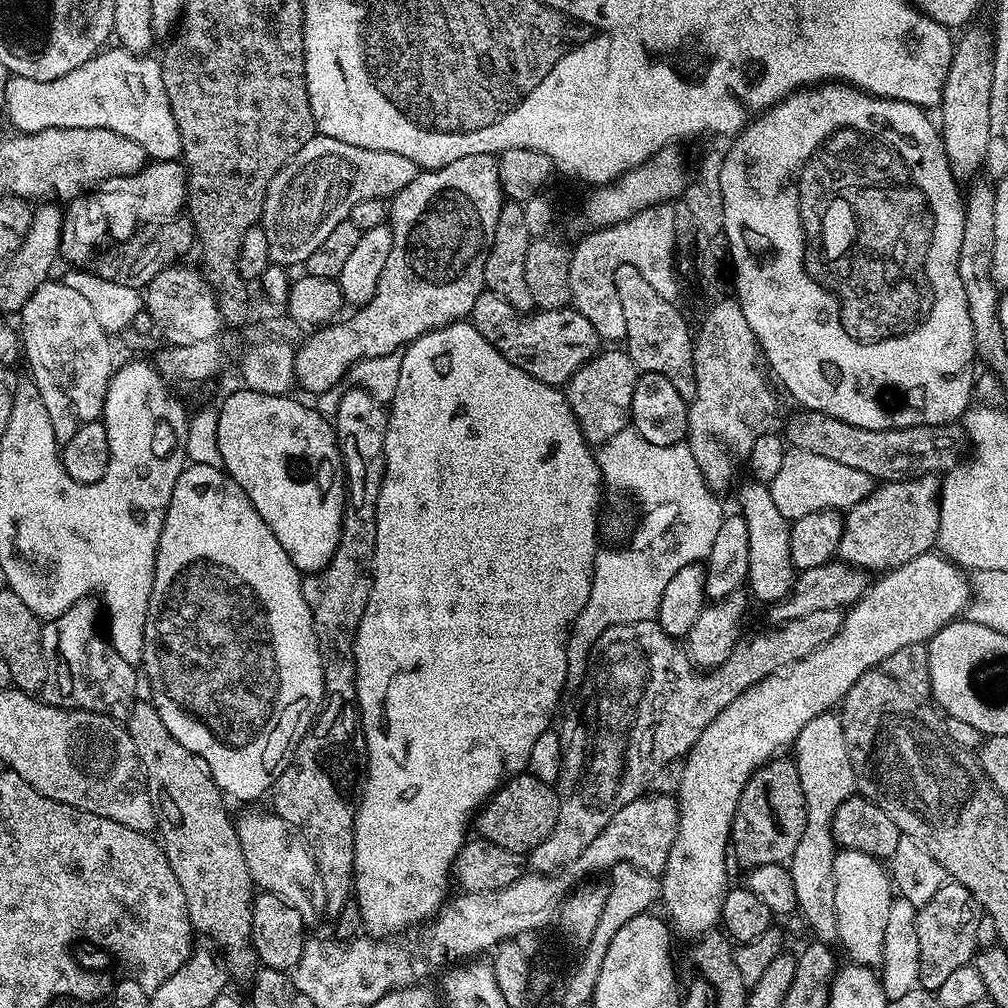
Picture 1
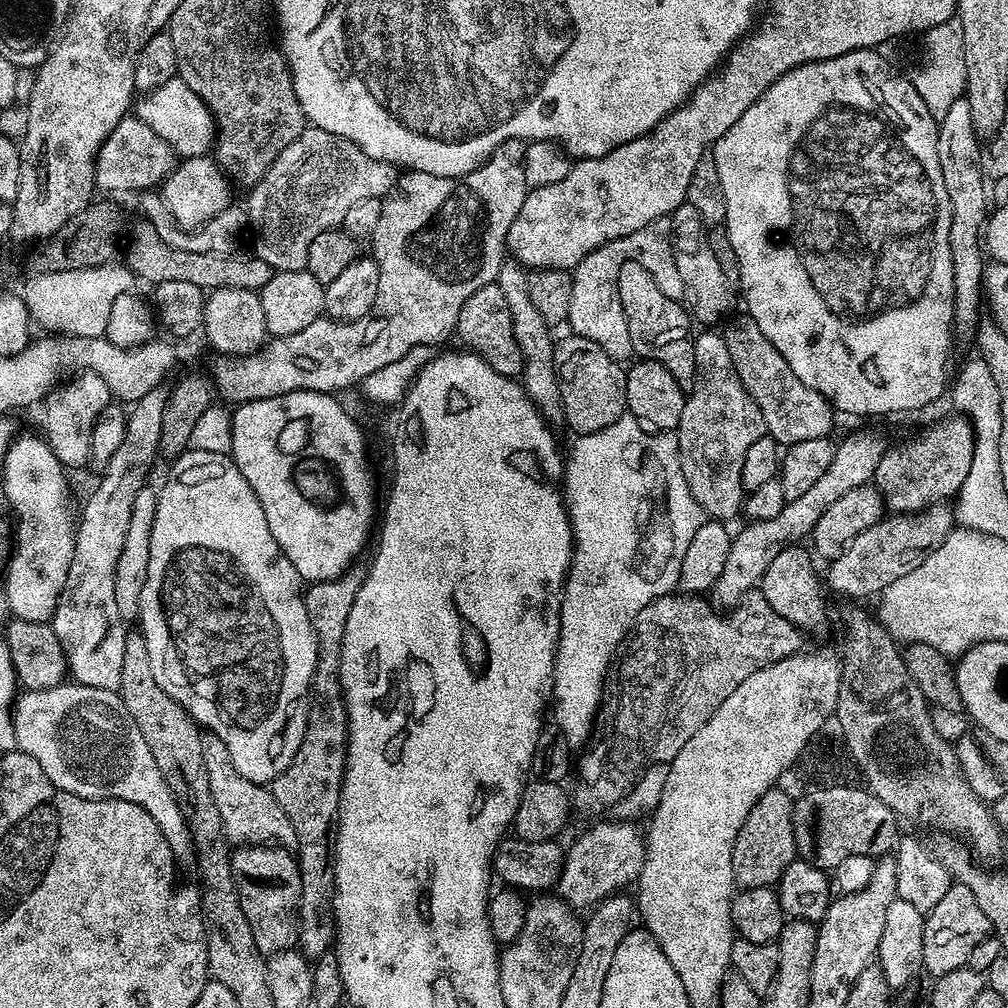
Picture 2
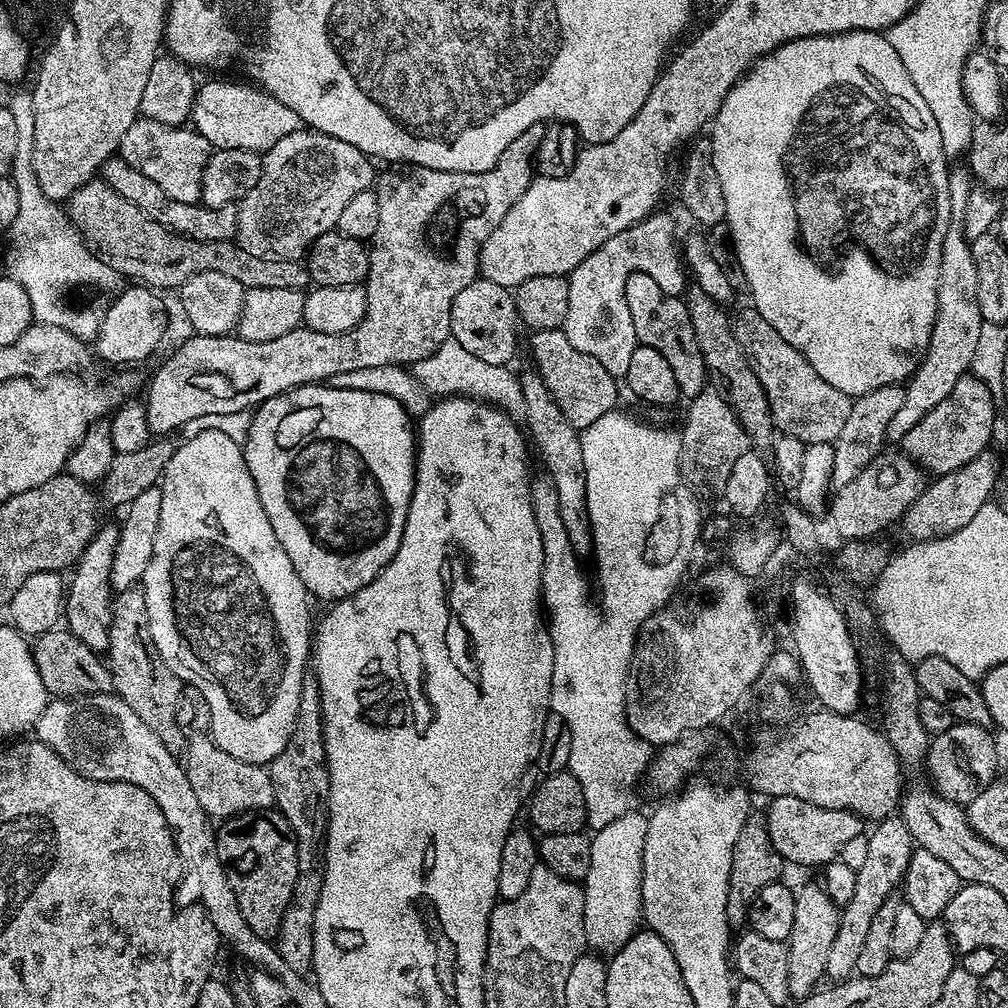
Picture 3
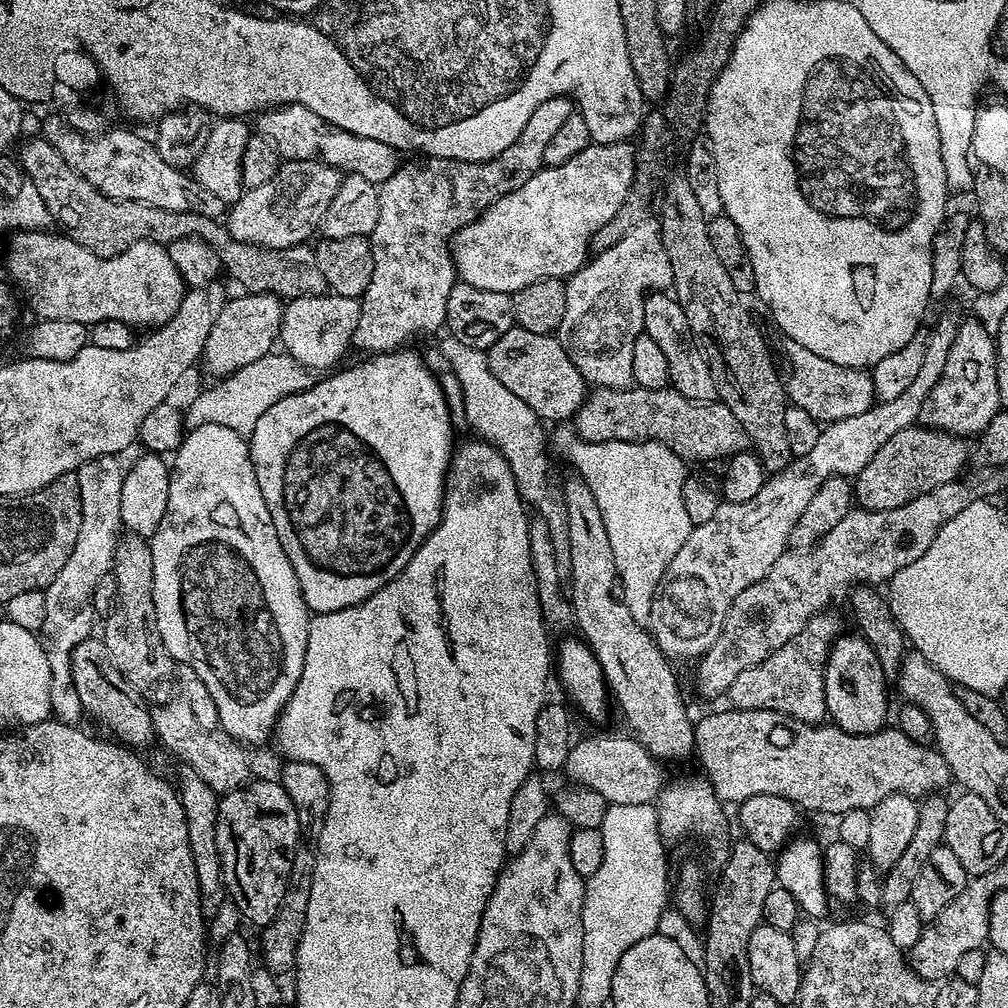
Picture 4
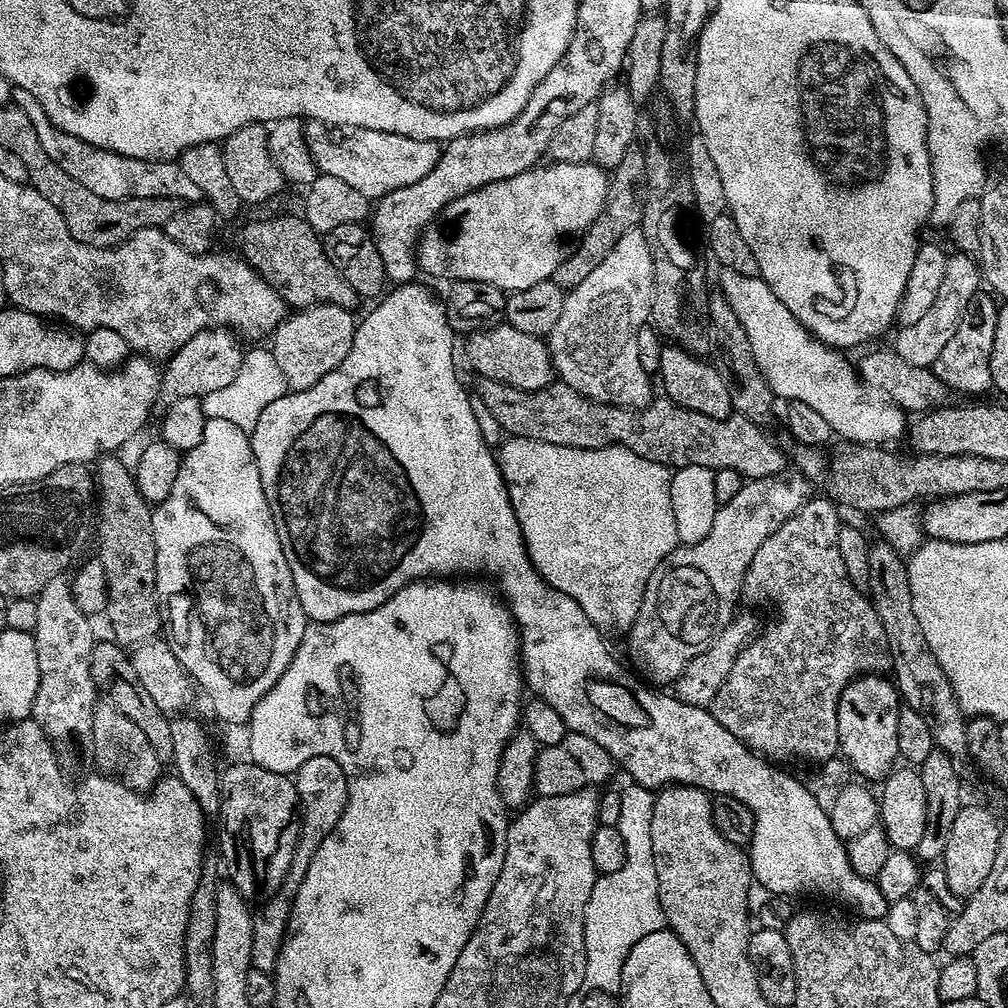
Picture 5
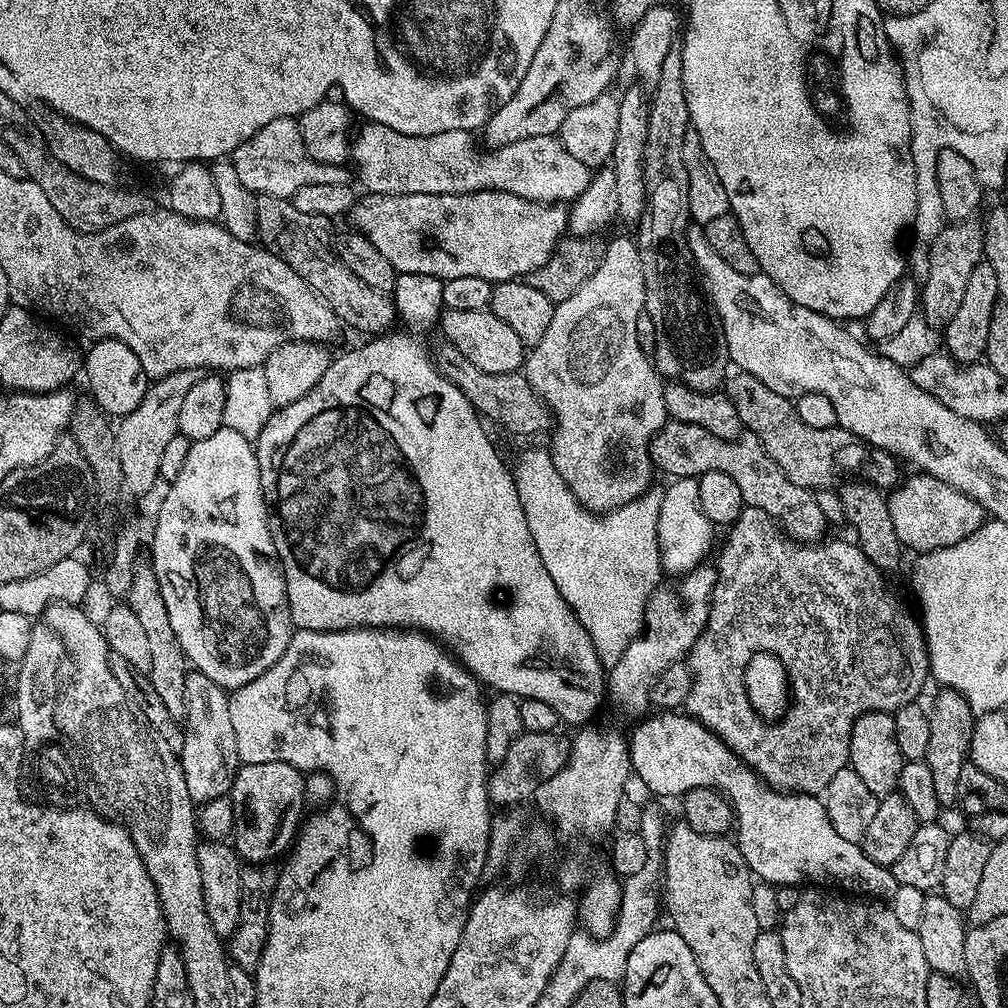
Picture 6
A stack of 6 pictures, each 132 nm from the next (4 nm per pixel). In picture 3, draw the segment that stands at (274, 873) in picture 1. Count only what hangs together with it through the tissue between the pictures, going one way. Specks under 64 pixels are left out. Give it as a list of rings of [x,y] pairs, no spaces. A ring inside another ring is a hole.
[[[207,735],[196,736],[193,740],[191,737],[187,741],[182,763],[202,810],[206,810],[213,821],[223,822],[243,812],[262,812],[271,809],[276,803],[267,767],[230,758],[230,754],[226,754],[226,750],[219,748]]]

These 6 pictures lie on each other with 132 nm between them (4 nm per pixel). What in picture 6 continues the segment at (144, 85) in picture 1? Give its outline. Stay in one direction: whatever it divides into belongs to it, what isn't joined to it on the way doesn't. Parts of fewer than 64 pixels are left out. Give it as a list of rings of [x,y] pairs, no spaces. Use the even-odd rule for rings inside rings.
[[[364,122],[361,125],[360,133],[350,144],[350,160],[356,163],[355,179],[357,176],[368,192],[462,194],[494,190],[543,204],[560,204],[577,200],[594,175],[593,169],[574,158],[556,136],[522,138],[501,148],[485,150],[478,140],[476,145],[472,137],[475,135],[466,128],[415,136],[398,134],[398,130],[381,124]]]

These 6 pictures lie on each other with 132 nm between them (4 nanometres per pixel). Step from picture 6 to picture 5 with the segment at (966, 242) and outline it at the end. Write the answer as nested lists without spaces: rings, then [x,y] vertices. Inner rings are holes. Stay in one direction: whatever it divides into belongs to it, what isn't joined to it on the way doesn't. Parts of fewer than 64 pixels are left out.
[[[968,254],[949,255],[942,283],[938,289],[938,298],[934,298],[930,310],[926,310],[926,315],[919,322],[914,322],[914,326],[906,326],[897,331],[894,351],[902,358],[906,358],[906,362],[931,368],[938,354],[942,354],[946,342],[954,338],[954,330],[958,326],[958,318],[962,318],[962,310],[966,310],[966,302],[970,302],[970,298],[974,298],[974,294],[981,291],[981,288],[982,273],[979,263]]]

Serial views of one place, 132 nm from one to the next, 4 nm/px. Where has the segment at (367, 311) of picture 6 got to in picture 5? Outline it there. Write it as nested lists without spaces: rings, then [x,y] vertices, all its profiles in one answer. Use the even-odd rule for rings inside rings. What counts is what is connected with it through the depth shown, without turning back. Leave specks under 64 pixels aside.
[[[303,215],[276,216],[273,220],[254,221],[252,232],[244,236],[242,256],[251,268],[259,272],[267,284],[272,285],[273,290],[284,299],[285,305],[293,309],[309,308],[311,304],[333,304],[352,310],[358,303],[356,291],[350,286],[350,282],[346,282],[346,278],[342,278],[342,274],[338,274],[338,270],[334,270],[334,266],[330,266],[330,258],[326,258],[323,239],[306,223]]]

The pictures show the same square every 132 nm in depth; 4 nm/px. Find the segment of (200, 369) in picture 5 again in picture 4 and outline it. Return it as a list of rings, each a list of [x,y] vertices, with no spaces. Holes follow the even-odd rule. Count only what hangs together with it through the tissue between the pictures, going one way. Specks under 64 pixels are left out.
[[[248,292],[240,295],[244,296],[233,295],[225,302],[222,314],[215,319],[214,326],[210,329],[210,335],[206,337],[202,365],[204,364],[205,370],[212,375],[212,378],[223,378],[232,372],[242,370],[242,366],[250,366],[250,362],[258,362],[258,358],[268,355],[277,347],[284,313],[284,304],[280,297],[272,296],[269,292]]]

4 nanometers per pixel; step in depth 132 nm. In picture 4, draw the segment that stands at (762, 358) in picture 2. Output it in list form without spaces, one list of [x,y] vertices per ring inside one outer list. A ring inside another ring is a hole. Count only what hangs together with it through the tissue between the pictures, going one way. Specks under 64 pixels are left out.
[[[788,340],[785,345],[784,352],[788,355],[786,391],[793,405],[806,410],[821,425],[832,424],[842,418],[854,418],[854,414],[862,414],[872,408],[872,377],[865,369],[838,366],[838,362],[821,358],[819,354],[806,350],[806,346],[798,346],[798,342],[793,340]]]

